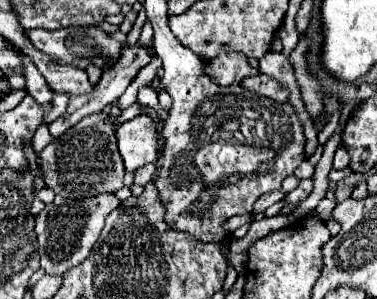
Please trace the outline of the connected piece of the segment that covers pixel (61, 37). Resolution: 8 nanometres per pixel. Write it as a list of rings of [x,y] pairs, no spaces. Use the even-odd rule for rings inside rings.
[[[69,26],[69,28],[61,28],[61,30],[55,30],[55,32],[47,32],[47,30],[25,30],[29,42],[41,50],[43,54],[55,58],[57,64],[71,64],[71,66],[77,66],[77,68],[87,68],[89,64],[95,64],[95,66],[103,66],[103,60],[105,58],[117,58],[121,54],[121,42],[117,40],[111,40],[103,30],[95,28],[95,26]]]

